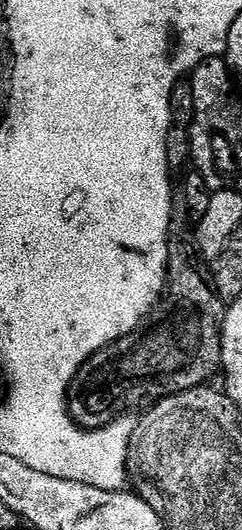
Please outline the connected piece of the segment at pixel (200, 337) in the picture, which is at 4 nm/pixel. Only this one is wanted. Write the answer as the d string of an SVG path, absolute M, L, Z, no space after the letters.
M174 196L171 200L170 216L167 222L168 281L159 302L147 318L143 319L137 330L132 330L117 342L104 346L83 362L68 391L68 412L77 426L85 430L97 430L110 425L116 417L123 415L131 406L143 407L155 404L161 398L184 396L195 386L203 387L212 377L217 377L220 365L220 328L224 325L225 303L217 296L209 279L204 278L188 263L190 250L194 242L194 230L191 226L189 206L183 196Z

